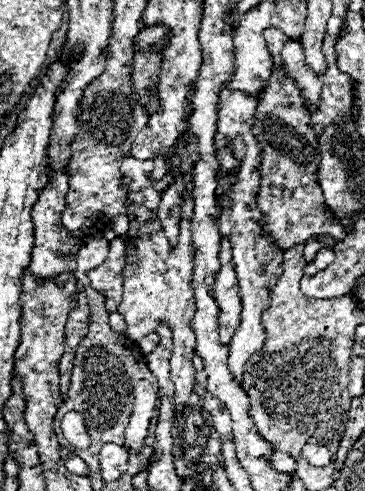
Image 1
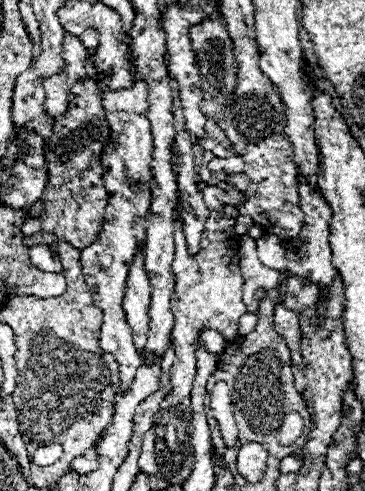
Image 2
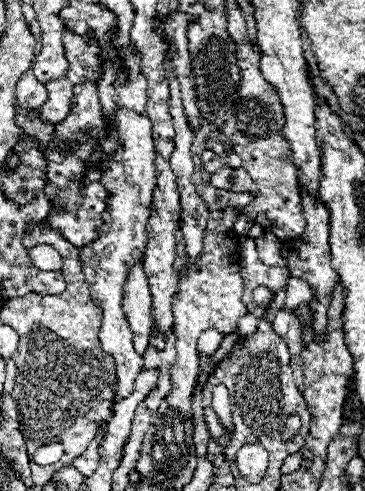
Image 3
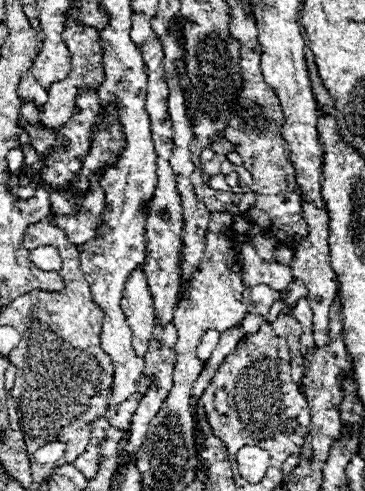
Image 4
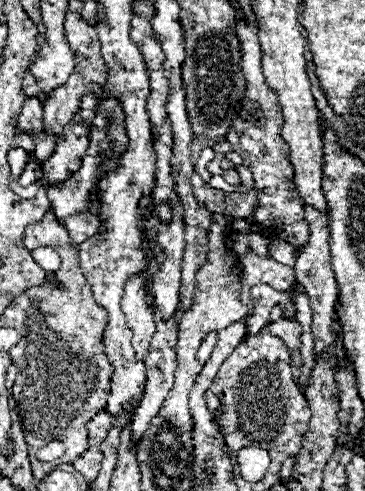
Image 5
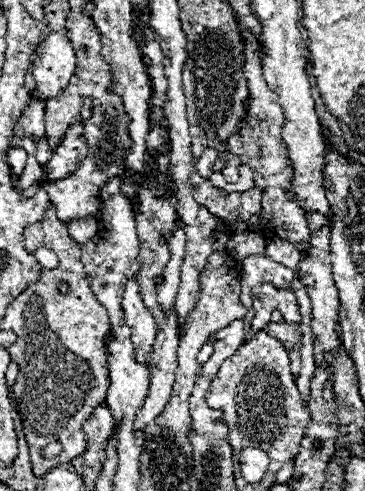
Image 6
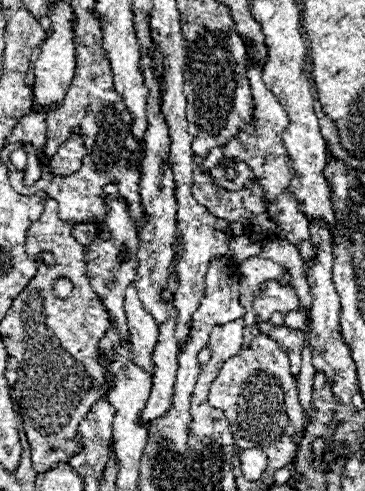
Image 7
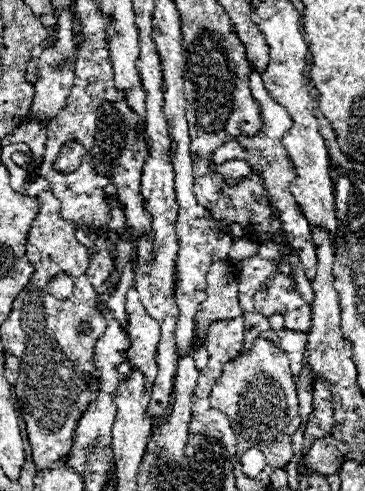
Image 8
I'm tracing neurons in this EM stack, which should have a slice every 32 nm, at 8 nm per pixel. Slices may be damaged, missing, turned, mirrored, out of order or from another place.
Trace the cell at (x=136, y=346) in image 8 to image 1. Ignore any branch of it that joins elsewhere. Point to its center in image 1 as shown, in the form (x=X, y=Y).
(x=226, y=288)

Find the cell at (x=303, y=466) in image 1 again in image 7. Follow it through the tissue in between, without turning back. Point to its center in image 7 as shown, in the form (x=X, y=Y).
(x=55, y=340)

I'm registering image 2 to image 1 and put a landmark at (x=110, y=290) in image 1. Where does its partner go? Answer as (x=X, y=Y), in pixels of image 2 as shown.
(x=254, y=290)

